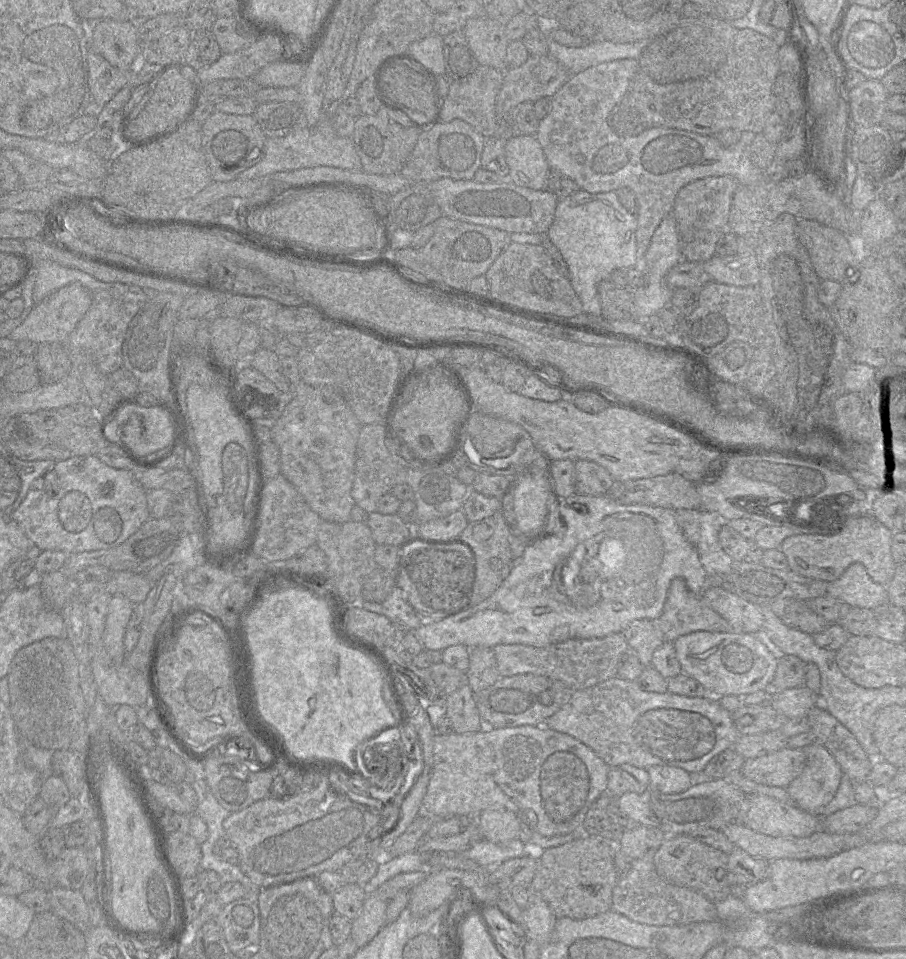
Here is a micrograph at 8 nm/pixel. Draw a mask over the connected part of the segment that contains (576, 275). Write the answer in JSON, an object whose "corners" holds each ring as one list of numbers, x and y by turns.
{"corners":[[580,189,558,201,548,237,568,266,569,280,582,303,584,313,601,315,597,290,600,281,608,280,614,270,635,267,636,229,636,215,620,203,615,191,592,194]]}

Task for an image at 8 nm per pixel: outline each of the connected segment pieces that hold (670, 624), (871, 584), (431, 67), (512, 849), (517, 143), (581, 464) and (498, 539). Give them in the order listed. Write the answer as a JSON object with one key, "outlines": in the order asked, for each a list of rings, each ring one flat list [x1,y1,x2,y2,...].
{"outlines":[[[673,579,660,616,656,619,664,642,697,631,731,632,731,628,715,611,707,607,700,596,694,595,684,580]],[[854,563,850,565,838,579,829,582,827,593,823,596,834,597,845,602,850,607,867,608,873,610,878,606,889,603,887,587,873,581,867,573,864,565,861,563]],[[431,34,415,41,410,44,408,52,433,79,438,80,438,75,445,74,442,37]],[[518,838,499,844,482,839,460,853,483,868,492,869,505,860,525,856,524,845]],[[535,135,512,137,505,144,510,178,516,186,541,191,547,189,551,169]],[[588,460,574,461,576,493,589,496,605,495,613,478,602,466]],[[498,512,480,521,469,522,459,538,473,553,474,582,468,607,481,603,499,588,531,543,511,533]]]}

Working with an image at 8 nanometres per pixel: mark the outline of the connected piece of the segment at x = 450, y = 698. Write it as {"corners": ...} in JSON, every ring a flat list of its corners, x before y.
{"corners":[[467,683,446,696,446,716,451,719,457,734,487,728,477,709,475,695]]}

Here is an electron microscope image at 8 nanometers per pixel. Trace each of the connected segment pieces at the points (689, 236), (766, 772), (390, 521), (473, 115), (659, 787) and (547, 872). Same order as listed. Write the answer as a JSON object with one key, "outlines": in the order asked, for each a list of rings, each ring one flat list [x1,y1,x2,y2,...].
{"outlines":[[[730,176,696,179,675,197,671,215,676,221,683,260,704,263,715,254,718,240,729,232,729,212,738,182]],[[782,748,753,759,746,759,740,768,741,774,767,786,786,788,797,778,807,762,803,748]],[[369,513,366,524,371,529,377,545,400,546,413,527,404,522,397,514]],[[478,65,474,73,466,80,452,83,447,96,440,103,437,123,447,123,460,119,471,125,484,138,496,136,497,119,495,105,503,80,504,71,490,66]],[[653,765,647,769,649,774,648,790,662,794,676,794,686,791,701,775,690,775,679,767]],[[580,835,566,844,541,850,531,889,549,906,556,918,568,917,582,920,611,910,612,892,619,874,615,868,613,855,616,845,601,837]]]}

